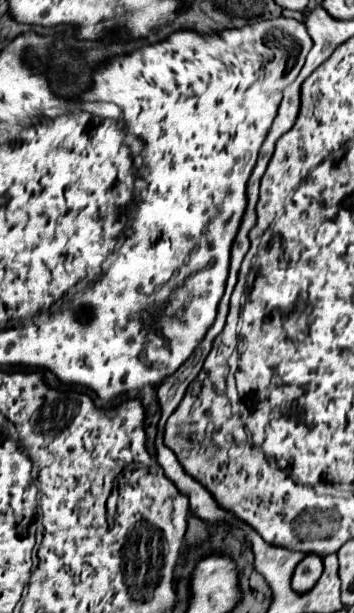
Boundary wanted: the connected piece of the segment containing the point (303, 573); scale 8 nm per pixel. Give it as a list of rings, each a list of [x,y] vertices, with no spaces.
[[[311,552],[311,554],[305,554],[305,558],[297,564],[295,572],[293,572],[293,580],[291,580],[291,586],[295,592],[307,592],[309,588],[315,586],[315,582],[319,580],[323,572],[323,562],[321,562],[321,556]]]

